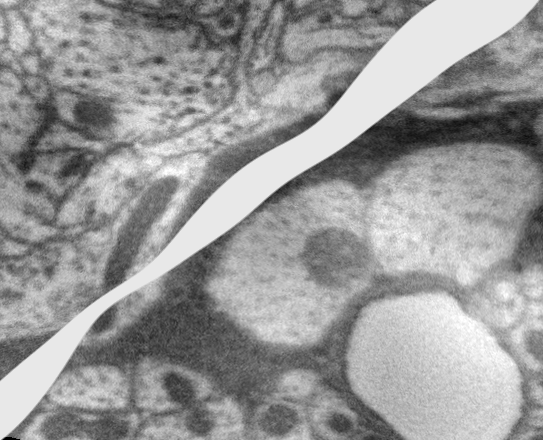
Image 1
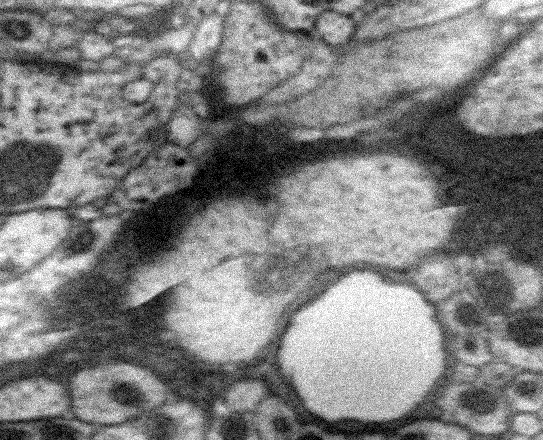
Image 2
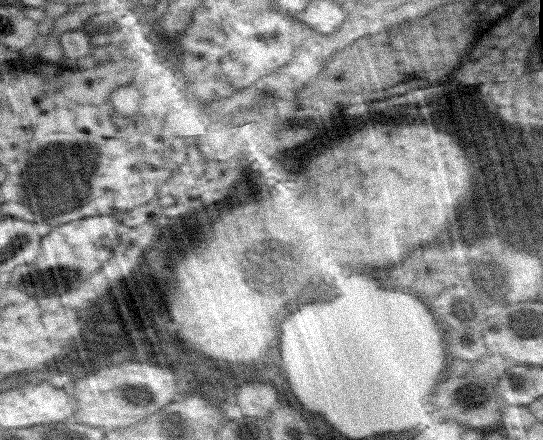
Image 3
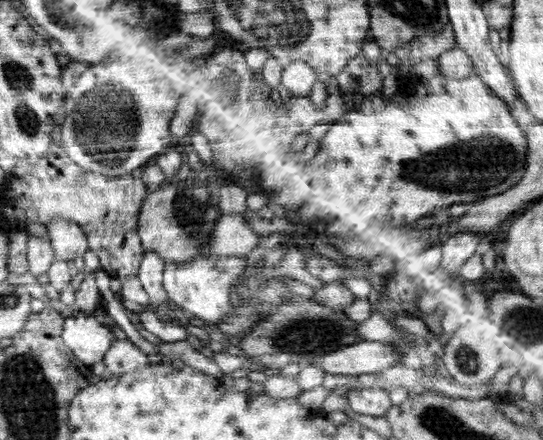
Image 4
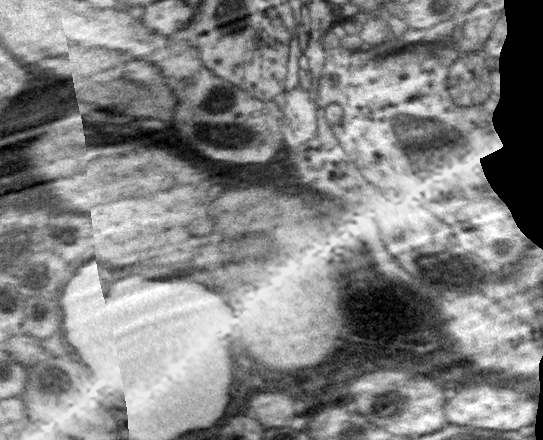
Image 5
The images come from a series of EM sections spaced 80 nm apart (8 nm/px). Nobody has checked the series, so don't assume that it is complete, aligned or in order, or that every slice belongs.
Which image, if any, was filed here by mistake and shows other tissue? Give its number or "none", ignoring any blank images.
4

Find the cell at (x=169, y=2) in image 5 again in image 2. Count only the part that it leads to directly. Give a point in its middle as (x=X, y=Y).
(x=332, y=29)

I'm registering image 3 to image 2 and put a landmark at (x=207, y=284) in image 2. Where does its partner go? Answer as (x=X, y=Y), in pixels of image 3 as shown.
(x=205, y=276)

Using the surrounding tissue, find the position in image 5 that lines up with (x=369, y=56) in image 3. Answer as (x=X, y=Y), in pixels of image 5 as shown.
(x=105, y=68)

